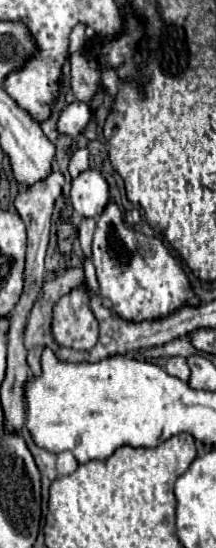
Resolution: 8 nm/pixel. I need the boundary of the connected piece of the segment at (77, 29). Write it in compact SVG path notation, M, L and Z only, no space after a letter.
M79 23L73 27L71 31L71 37L69 37L69 53L77 53L77 51L83 51L85 47L85 23Z

